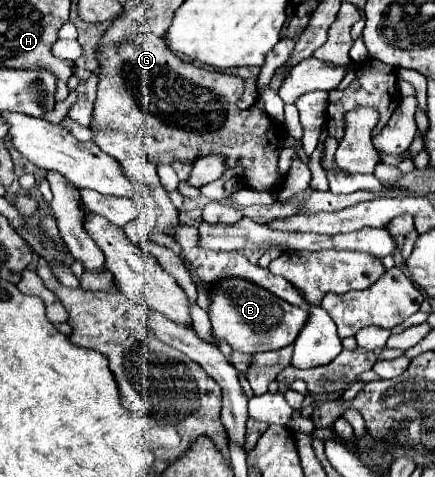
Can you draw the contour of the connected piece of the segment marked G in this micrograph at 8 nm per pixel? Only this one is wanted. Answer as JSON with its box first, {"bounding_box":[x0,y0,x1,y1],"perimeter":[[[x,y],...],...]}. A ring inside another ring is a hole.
{"bounding_box":[92,33,286,191],"perimeter":[[[142,33],[138,35],[134,41],[130,43],[108,43],[108,45],[102,45],[100,47],[100,61],[98,61],[98,69],[96,69],[96,75],[100,75],[98,79],[98,97],[96,97],[96,103],[94,103],[94,119],[92,119],[92,127],[96,131],[122,131],[126,133],[130,139],[138,139],[138,141],[144,141],[146,137],[150,137],[150,153],[148,153],[148,159],[150,163],[154,165],[170,165],[174,161],[180,161],[180,163],[196,163],[196,159],[204,157],[204,155],[212,155],[212,153],[220,153],[224,155],[224,161],[226,161],[226,171],[232,171],[236,167],[242,167],[238,177],[240,181],[244,183],[246,189],[250,191],[280,191],[282,185],[284,185],[284,175],[278,171],[278,155],[280,151],[284,149],[284,137],[286,137],[286,131],[284,127],[276,127],[276,123],[270,119],[268,113],[264,111],[240,111],[236,107],[236,103],[240,101],[240,95],[244,93],[244,81],[236,75],[226,75],[226,73],[218,73],[218,71],[206,71],[206,69],[200,69],[196,67],[194,63],[186,63],[182,59],[178,59],[166,45],[166,41],[162,37],[156,37],[156,35],[148,35],[148,33]]]}

